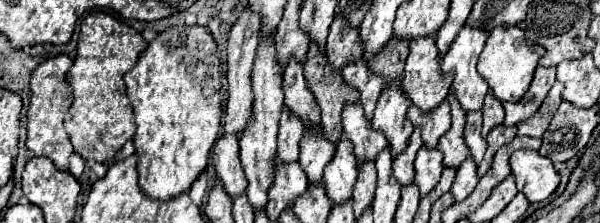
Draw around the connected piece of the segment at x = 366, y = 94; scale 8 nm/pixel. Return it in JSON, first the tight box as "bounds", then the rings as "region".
{"bounds":[343,61,383,121],"region":[[[357,61],[355,65],[349,65],[347,69],[343,69],[343,81],[351,87],[355,87],[361,93],[361,105],[365,109],[365,117],[367,121],[373,119],[373,111],[377,105],[377,99],[381,95],[383,89],[383,79],[375,77],[367,65],[363,65],[363,61]]]}

